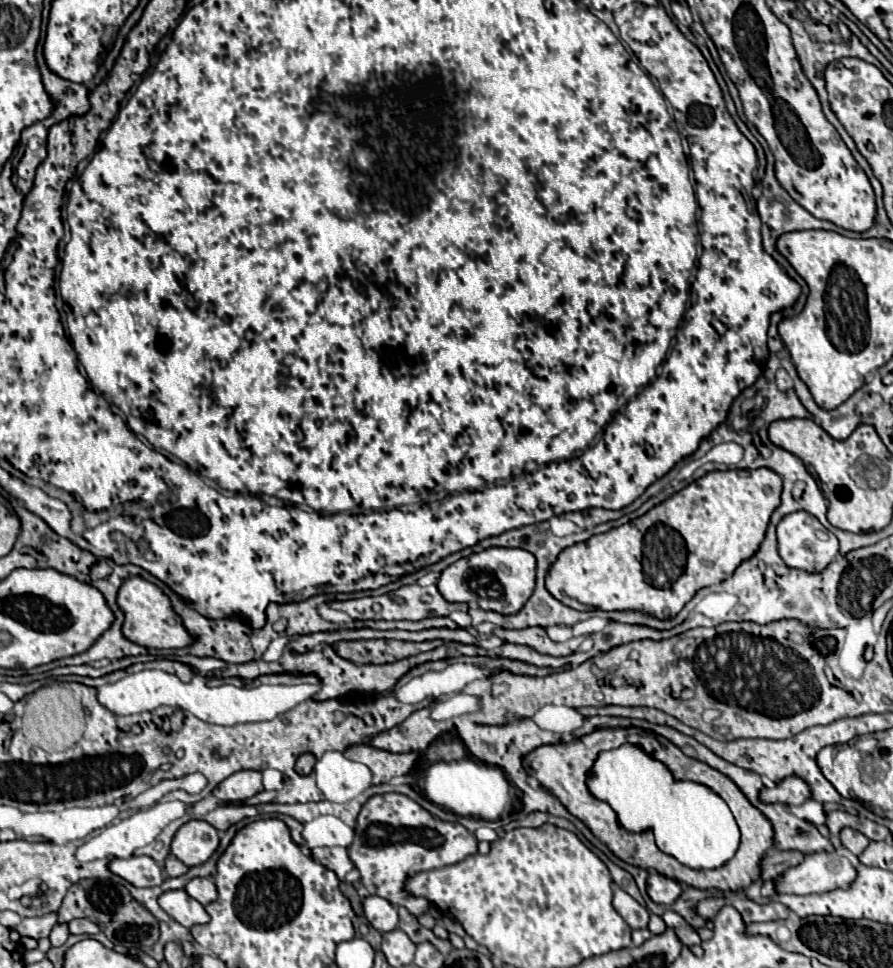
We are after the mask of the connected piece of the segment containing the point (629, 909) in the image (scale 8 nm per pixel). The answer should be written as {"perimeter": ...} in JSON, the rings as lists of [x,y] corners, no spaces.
{"perimeter":[[[614,886],[612,906],[626,920],[626,924],[630,928],[646,928],[648,926],[648,910],[618,886]]]}

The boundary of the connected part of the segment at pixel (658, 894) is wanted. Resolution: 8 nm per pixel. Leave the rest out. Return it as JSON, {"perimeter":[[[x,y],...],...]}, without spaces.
{"perimeter":[[[650,872],[648,876],[648,896],[658,904],[674,904],[674,900],[682,894],[682,886],[678,880],[662,876],[658,872]]]}

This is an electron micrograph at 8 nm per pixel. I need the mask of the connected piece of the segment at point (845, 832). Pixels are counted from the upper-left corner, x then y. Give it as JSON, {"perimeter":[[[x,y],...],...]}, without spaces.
{"perimeter":[[[842,828],[840,840],[842,840],[842,844],[844,844],[852,854],[856,854],[856,856],[860,856],[862,850],[868,846],[868,838],[866,838],[862,832],[852,830],[852,828]]]}

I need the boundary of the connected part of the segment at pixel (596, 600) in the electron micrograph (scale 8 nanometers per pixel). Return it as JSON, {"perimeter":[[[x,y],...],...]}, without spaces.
{"perimeter":[[[770,468],[708,472],[644,516],[564,548],[548,568],[546,588],[554,598],[576,610],[642,610],[662,620],[672,618],[700,588],[726,580],[742,560],[758,550],[780,494],[782,478]]]}

